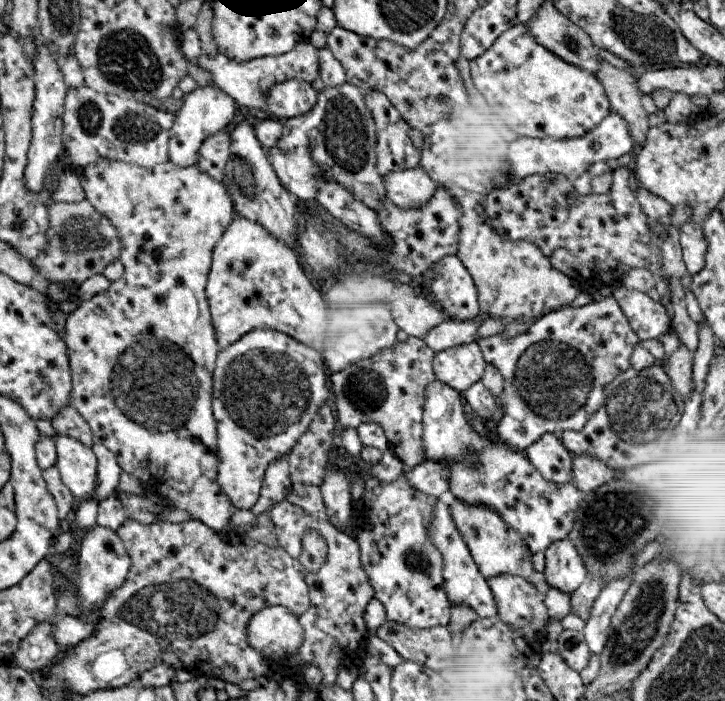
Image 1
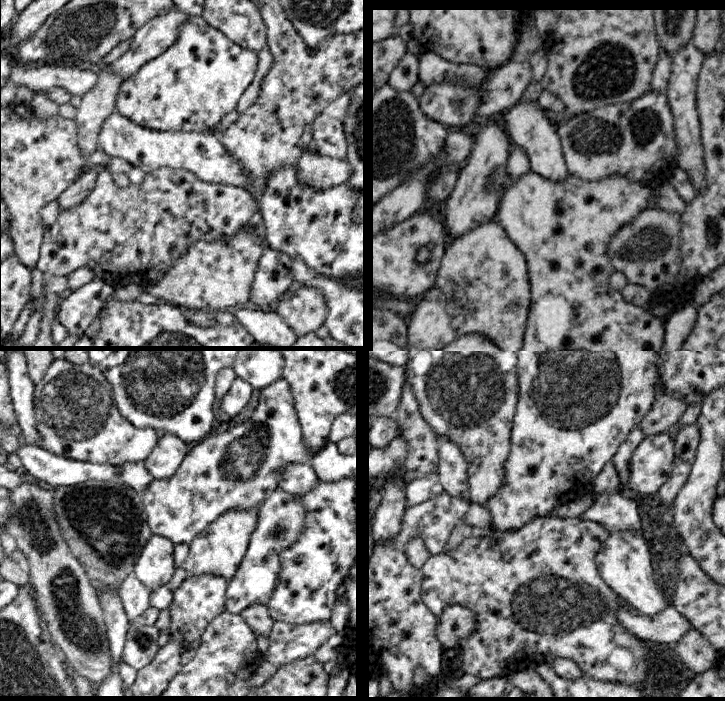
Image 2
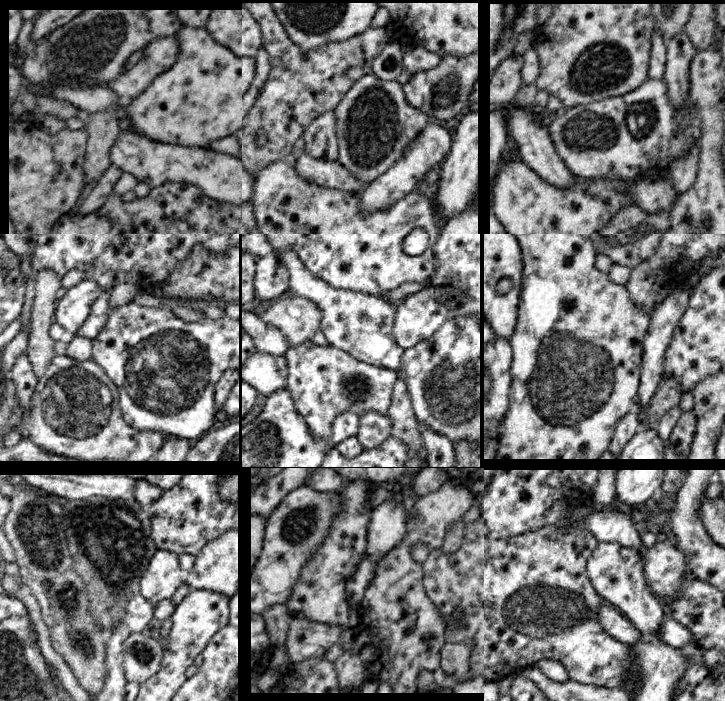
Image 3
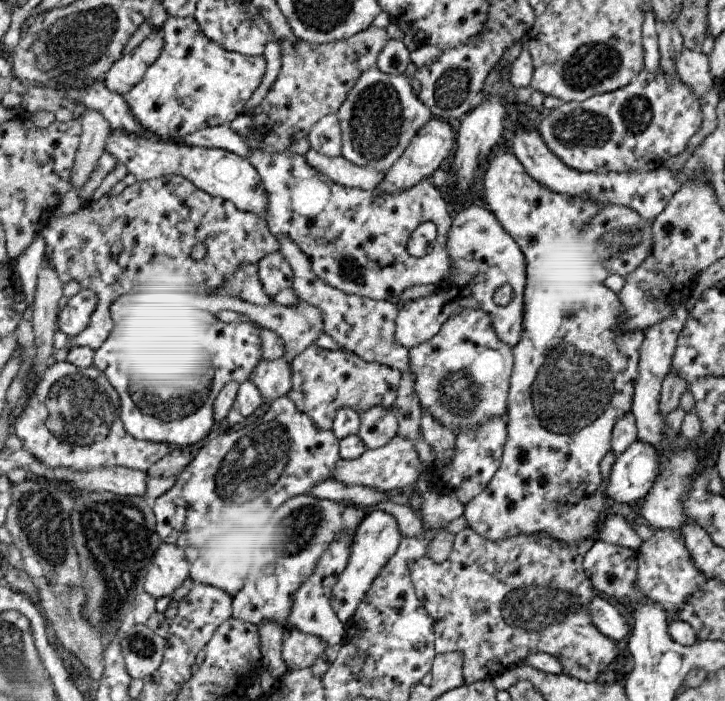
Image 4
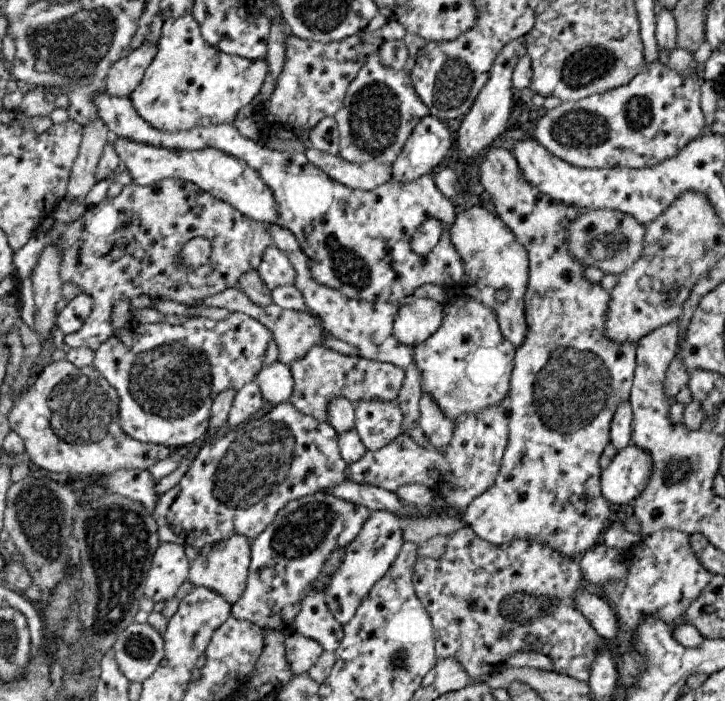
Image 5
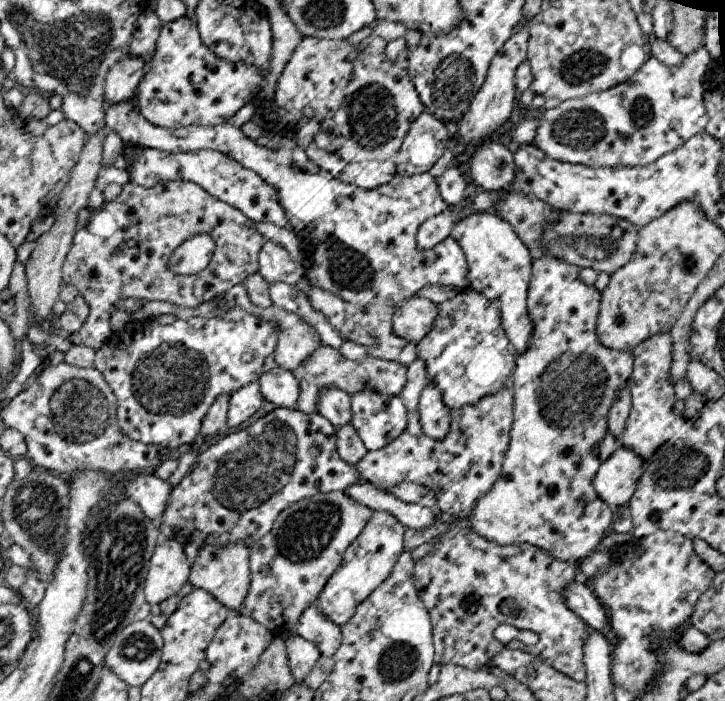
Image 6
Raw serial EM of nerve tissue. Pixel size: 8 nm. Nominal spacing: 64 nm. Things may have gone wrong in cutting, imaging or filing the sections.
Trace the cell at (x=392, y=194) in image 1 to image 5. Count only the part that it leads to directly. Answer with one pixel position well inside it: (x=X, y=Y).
(x=366, y=177)

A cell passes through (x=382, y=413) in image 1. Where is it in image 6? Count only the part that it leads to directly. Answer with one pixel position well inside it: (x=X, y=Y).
(x=324, y=369)

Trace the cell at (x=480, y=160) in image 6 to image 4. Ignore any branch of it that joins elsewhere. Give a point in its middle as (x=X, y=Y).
(x=574, y=372)

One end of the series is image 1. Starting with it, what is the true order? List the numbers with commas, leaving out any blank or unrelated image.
1, 2, 3, 4, 5, 6

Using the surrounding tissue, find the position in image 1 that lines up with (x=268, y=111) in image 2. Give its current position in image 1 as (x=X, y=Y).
(x=456, y=116)

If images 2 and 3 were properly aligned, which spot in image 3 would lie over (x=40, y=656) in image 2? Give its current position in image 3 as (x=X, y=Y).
(x=43, y=668)

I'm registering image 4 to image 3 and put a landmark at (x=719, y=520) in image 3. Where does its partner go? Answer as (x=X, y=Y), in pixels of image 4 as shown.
(x=719, y=518)

